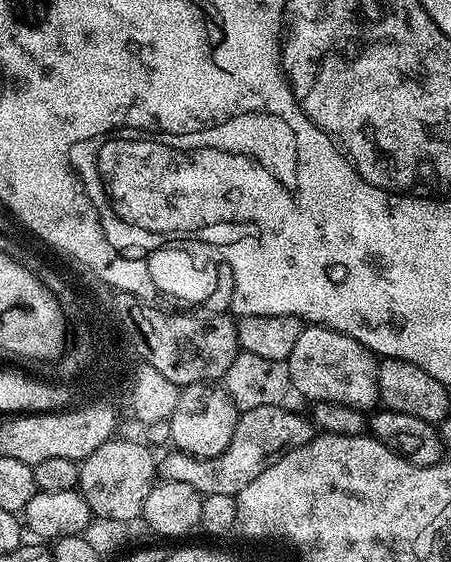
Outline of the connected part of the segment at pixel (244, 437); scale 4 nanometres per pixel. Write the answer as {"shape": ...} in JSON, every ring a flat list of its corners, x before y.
{"shape":[[280,404,256,407,247,410,237,417,235,434,231,434,231,442,223,454,201,460,197,456,188,456,185,452,170,451,170,456,163,460,164,479,175,482,187,482,187,486,195,486,202,497,211,494,227,494,237,497,270,462,291,448,298,448,311,442,315,429,308,419,305,420,297,412,288,412,287,407]]}

